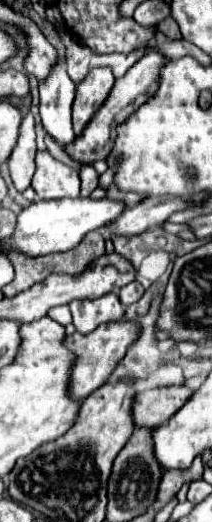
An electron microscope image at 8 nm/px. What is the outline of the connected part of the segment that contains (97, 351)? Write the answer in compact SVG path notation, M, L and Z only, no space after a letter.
M118 319L112 323L102 323L98 325L92 333L82 335L82 333L74 333L70 337L66 337L66 347L72 349L72 353L78 355L74 371L72 371L72 397L88 397L94 389L98 389L100 385L104 385L108 381L108 377L112 375L112 371L116 369L116 365L122 361L122 357L126 355L128 347L140 337L140 323L138 321L128 321L128 319Z

